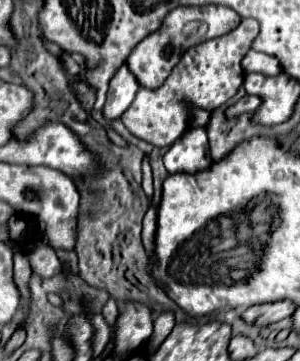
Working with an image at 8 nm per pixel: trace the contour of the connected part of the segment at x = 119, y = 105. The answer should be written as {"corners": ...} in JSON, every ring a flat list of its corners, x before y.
{"corners":[[127,64,119,66,119,72,115,72,111,82,109,82,107,102,105,102,105,108,103,108,105,118,107,120,119,118,131,106,137,90,139,90,139,84,135,82,133,74,129,74]]}

